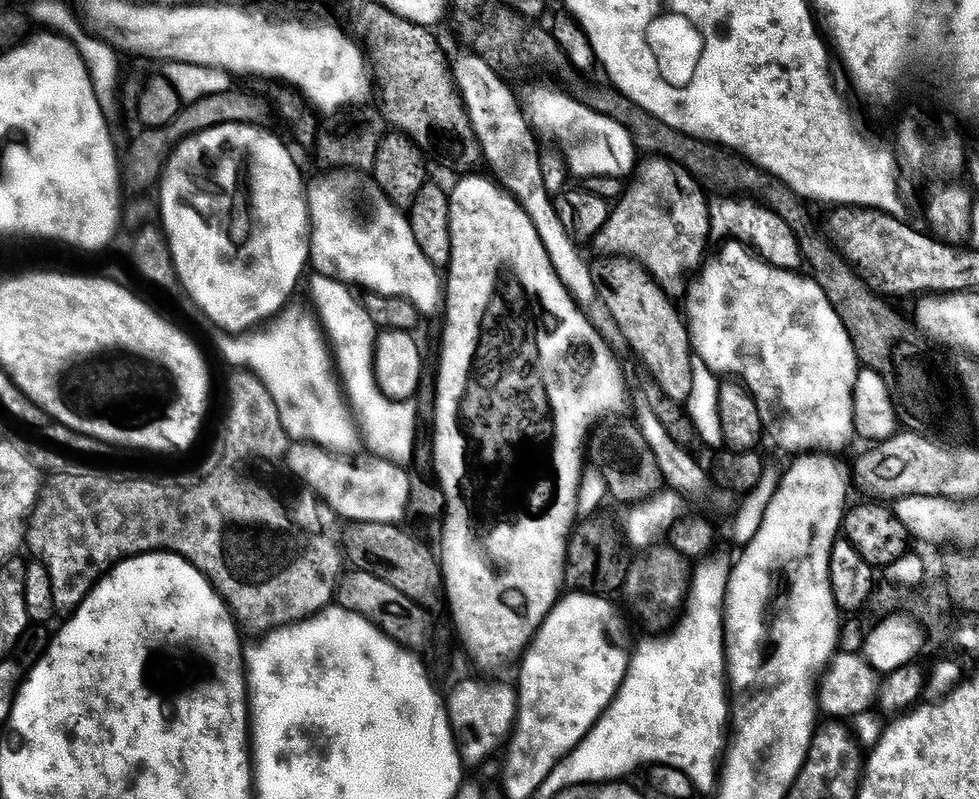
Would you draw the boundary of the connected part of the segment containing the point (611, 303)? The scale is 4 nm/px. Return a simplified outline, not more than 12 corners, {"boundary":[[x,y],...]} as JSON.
{"boundary":[[614,258],[605,302],[629,349],[687,361],[687,323],[636,261]]}

